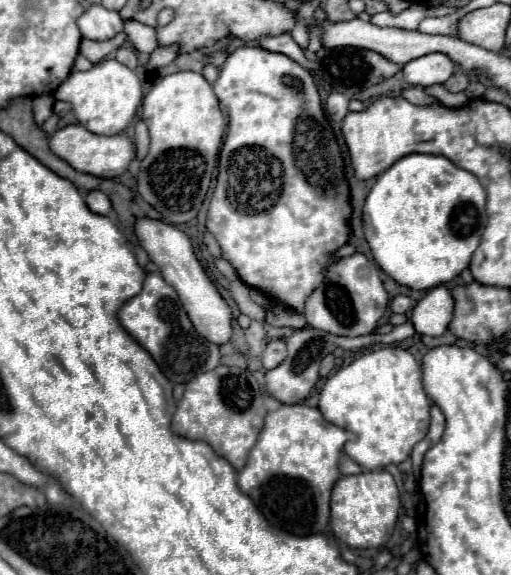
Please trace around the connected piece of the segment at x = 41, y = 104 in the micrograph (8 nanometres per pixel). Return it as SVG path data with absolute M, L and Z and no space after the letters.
M50 94L46 96L38 96L34 98L34 106L36 106L36 124L42 124L52 116L52 106L54 106L54 98Z

